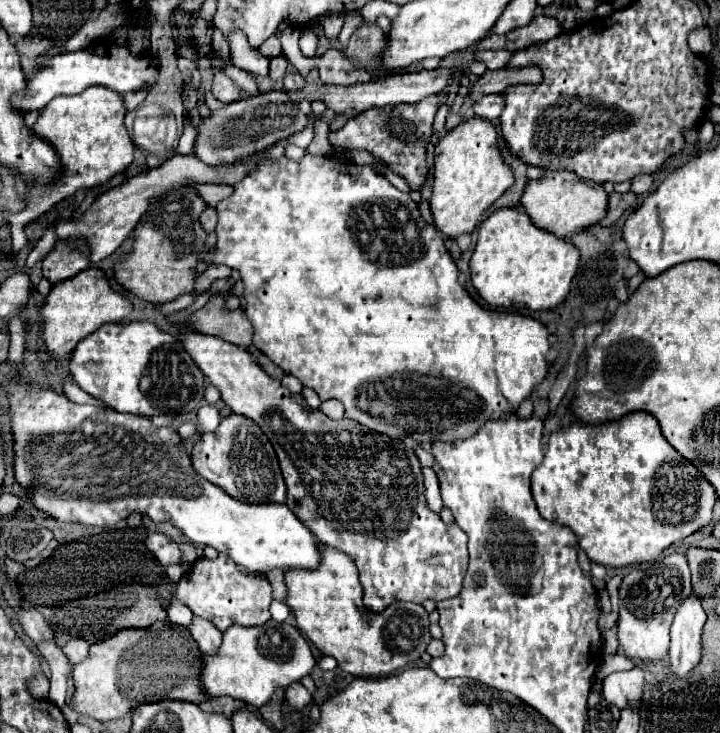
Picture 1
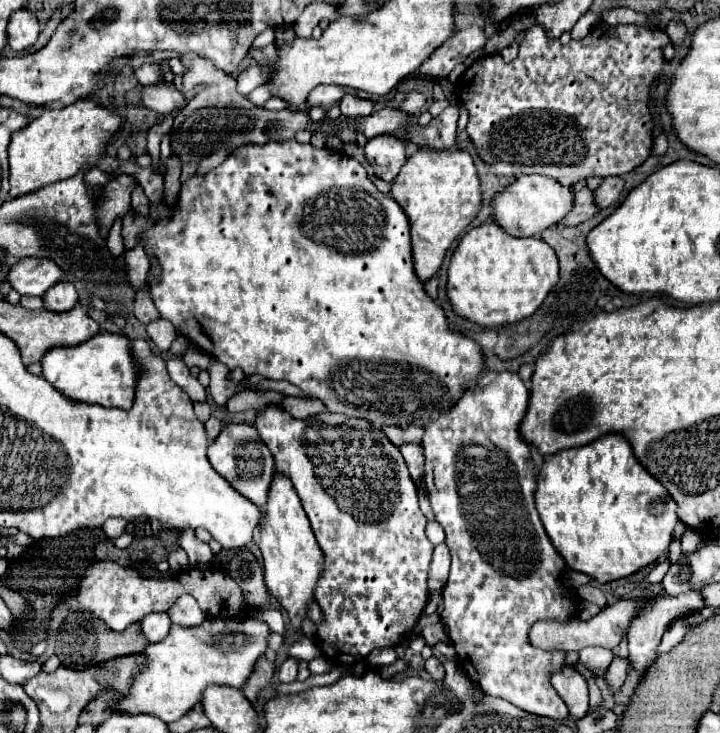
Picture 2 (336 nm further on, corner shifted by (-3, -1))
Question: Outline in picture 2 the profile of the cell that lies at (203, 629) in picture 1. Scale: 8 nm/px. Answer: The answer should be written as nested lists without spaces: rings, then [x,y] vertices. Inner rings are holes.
[[[183,595],[175,601],[175,605],[171,605],[171,609],[167,611],[169,619],[173,623],[179,623],[183,627],[191,627],[191,625],[199,625],[205,619],[205,613],[201,611],[201,607],[197,605],[197,601],[193,601],[193,597]]]

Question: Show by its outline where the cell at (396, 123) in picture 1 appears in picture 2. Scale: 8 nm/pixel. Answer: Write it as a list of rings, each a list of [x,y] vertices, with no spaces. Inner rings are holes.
[[[393,135],[373,137],[365,145],[365,157],[367,157],[369,165],[373,167],[375,177],[391,183],[407,161],[405,143],[401,143]]]

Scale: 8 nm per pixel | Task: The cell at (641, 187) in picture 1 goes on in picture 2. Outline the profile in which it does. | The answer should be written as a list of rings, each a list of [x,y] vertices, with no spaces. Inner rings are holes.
[[[605,177],[603,183],[599,185],[599,189],[593,191],[593,197],[595,197],[593,201],[599,209],[605,209],[619,199],[621,191],[623,191],[623,179],[621,177]]]

